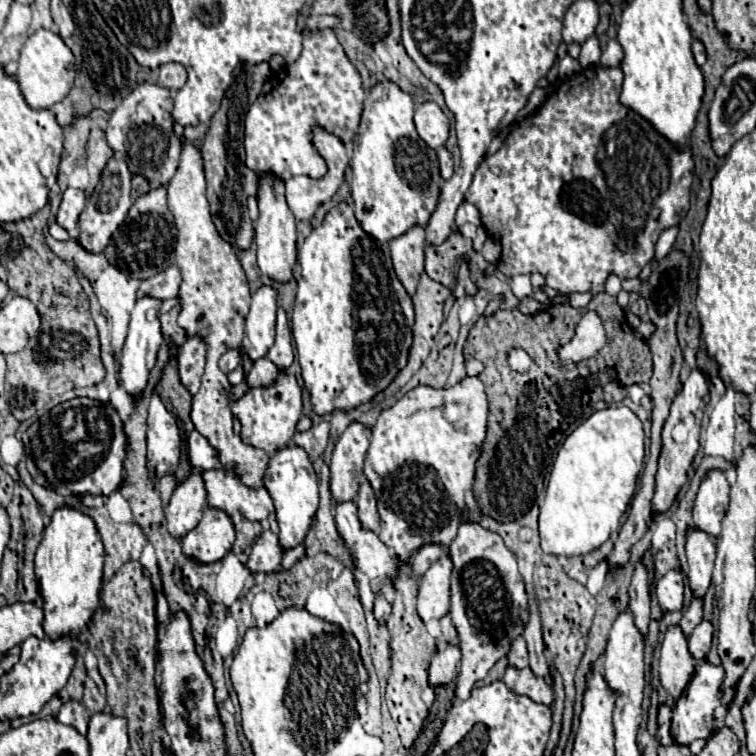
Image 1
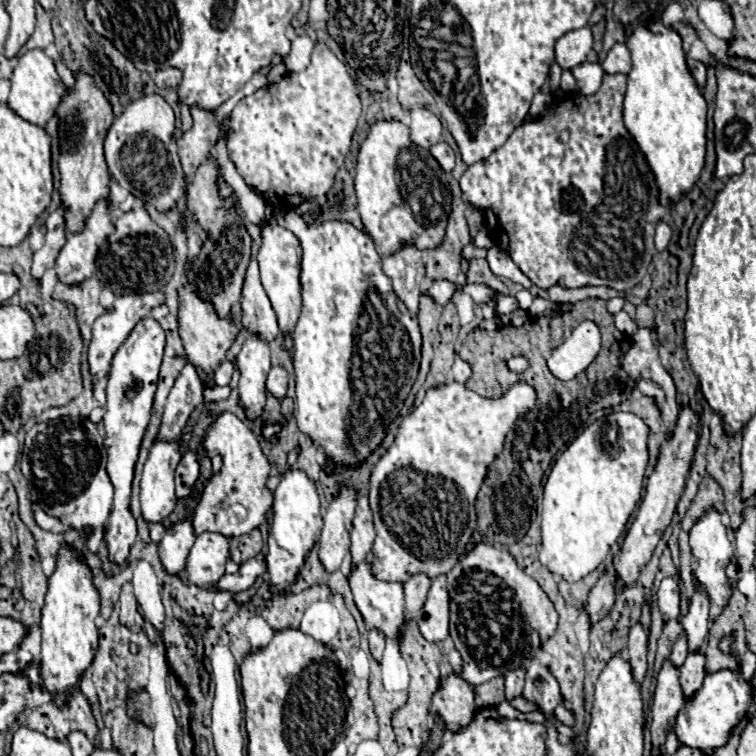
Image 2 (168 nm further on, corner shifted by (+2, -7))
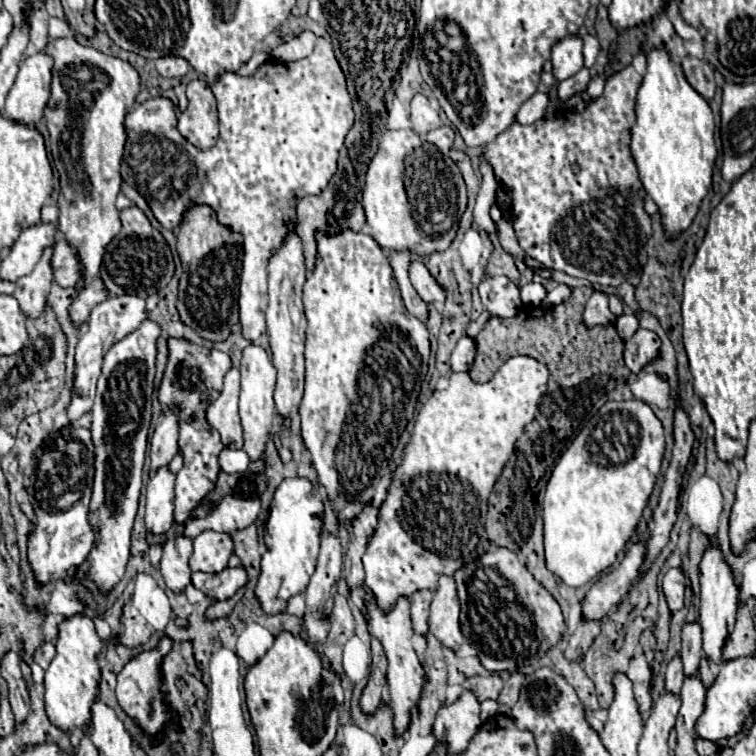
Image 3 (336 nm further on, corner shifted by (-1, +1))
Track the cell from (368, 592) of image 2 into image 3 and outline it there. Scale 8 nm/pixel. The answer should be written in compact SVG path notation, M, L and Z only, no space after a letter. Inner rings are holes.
M369 595L367 607L369 607L367 611L369 611L369 625L371 625L369 631L383 643L385 655L389 659L389 669L387 669L387 681L389 681L389 691L391 691L389 705L395 715L395 729L397 729L397 733L403 733L411 721L411 709L419 701L419 693L421 693L423 679L425 679L423 667L421 667L421 663L415 655L415 649L411 645L413 629L411 629L411 619L409 619L409 599L399 597L389 611L383 611L379 607L377 599L373 595Z

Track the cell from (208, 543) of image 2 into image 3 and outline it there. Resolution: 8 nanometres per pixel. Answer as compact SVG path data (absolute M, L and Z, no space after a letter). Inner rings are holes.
M203 531L193 539L193 555L189 559L191 571L219 573L227 567L233 553L233 541L227 533Z

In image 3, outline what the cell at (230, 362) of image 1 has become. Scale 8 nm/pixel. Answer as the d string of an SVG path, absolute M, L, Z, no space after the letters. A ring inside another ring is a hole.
M169 339L169 361L167 361L167 369L161 381L161 389L159 389L159 401L163 403L163 407L179 407L181 411L181 429L179 429L179 451L183 453L183 469L177 473L177 481L175 481L175 521L177 523L187 523L191 519L191 509L215 487L215 479L219 473L219 463L217 463L217 455L223 449L223 443L219 439L219 433L215 429L211 429L207 425L207 421L203 419L205 411L203 407L207 407L211 401L215 401L223 389L223 377L225 373L231 369L231 359L227 353L221 353L217 349L207 349L203 345L195 345L189 341L179 341L179 339Z

